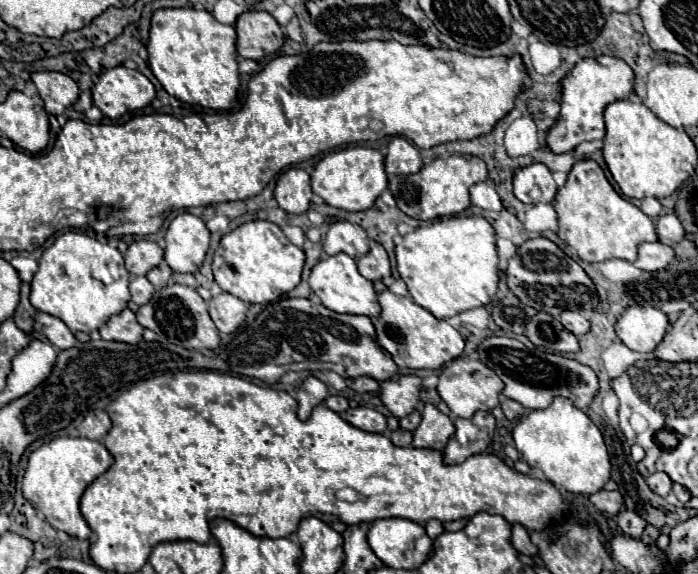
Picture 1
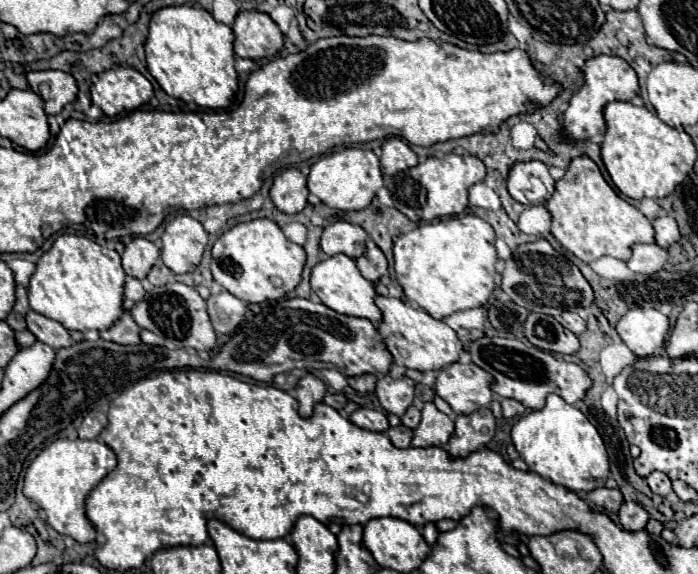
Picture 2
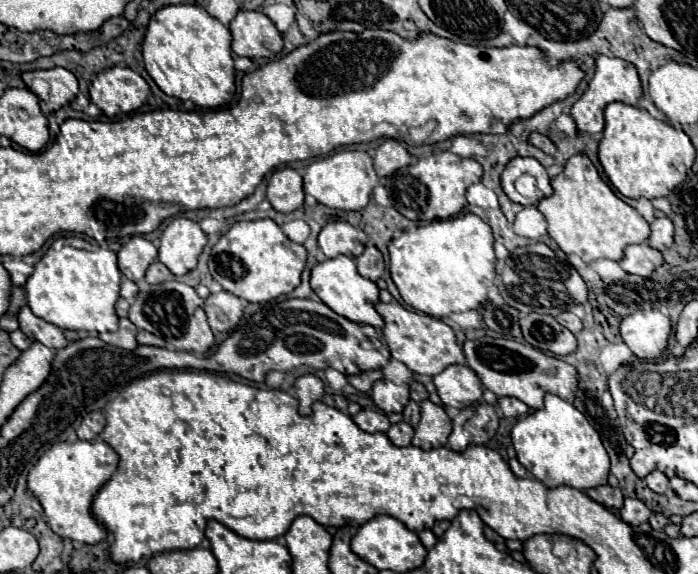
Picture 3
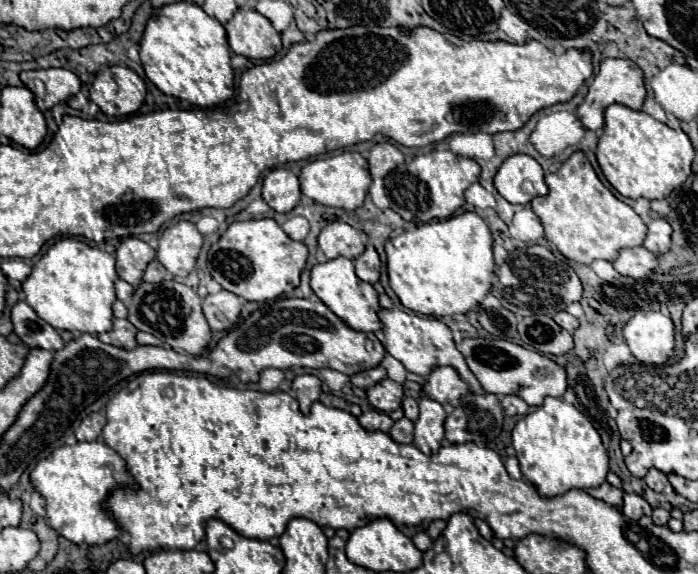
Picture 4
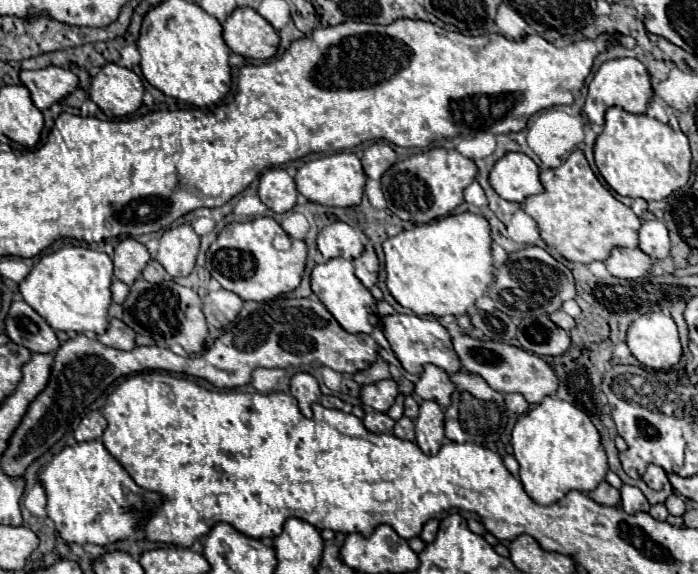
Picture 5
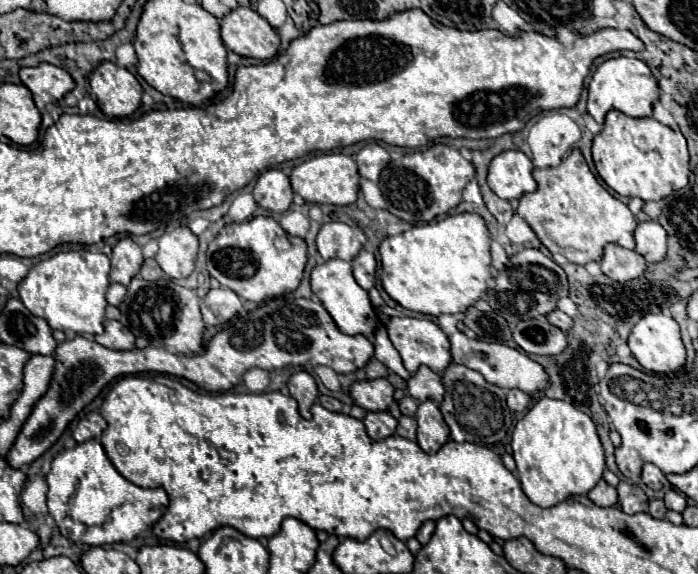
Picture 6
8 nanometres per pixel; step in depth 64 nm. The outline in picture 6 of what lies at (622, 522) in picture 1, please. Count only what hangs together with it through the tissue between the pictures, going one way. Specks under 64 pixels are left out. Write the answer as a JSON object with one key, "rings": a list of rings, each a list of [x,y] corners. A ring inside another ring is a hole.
{"rings":[[[632,482],[618,484],[618,502],[626,514],[638,514],[648,510],[648,496]]]}

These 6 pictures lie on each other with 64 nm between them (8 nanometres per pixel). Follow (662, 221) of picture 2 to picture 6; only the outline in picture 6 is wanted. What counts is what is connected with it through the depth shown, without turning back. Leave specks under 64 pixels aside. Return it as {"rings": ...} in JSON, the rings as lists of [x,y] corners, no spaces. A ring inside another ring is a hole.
{"rings":[[[654,220],[640,222],[634,232],[634,240],[636,240],[634,250],[640,256],[644,256],[644,260],[660,262],[666,256],[666,232],[658,222]]]}

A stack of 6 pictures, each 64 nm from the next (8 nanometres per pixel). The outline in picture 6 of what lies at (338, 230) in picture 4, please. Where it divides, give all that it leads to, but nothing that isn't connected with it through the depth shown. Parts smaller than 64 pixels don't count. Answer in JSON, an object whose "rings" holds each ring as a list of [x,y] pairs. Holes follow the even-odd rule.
{"rings":[[[344,222],[324,224],[316,236],[316,246],[324,260],[340,258],[340,260],[348,260],[348,262],[354,260],[362,248],[354,230]]]}

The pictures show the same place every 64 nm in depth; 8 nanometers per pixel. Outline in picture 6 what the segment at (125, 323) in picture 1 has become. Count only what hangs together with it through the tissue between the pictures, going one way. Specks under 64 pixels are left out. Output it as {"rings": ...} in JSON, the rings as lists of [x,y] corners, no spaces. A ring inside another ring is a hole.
{"rings":[[[106,320],[104,334],[96,336],[94,340],[112,350],[132,350],[134,348],[134,334],[116,320]]]}

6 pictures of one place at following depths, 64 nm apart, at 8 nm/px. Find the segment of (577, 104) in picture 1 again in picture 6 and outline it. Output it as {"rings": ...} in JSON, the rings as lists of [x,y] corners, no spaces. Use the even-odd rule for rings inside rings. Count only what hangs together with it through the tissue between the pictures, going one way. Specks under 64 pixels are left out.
{"rings":[[[620,56],[620,58],[604,60],[596,68],[596,72],[588,84],[588,114],[594,116],[594,120],[598,124],[604,124],[604,116],[610,110],[620,110],[632,118],[652,116],[652,106],[658,100],[660,100],[658,80],[650,72],[650,68],[636,58]]]}

